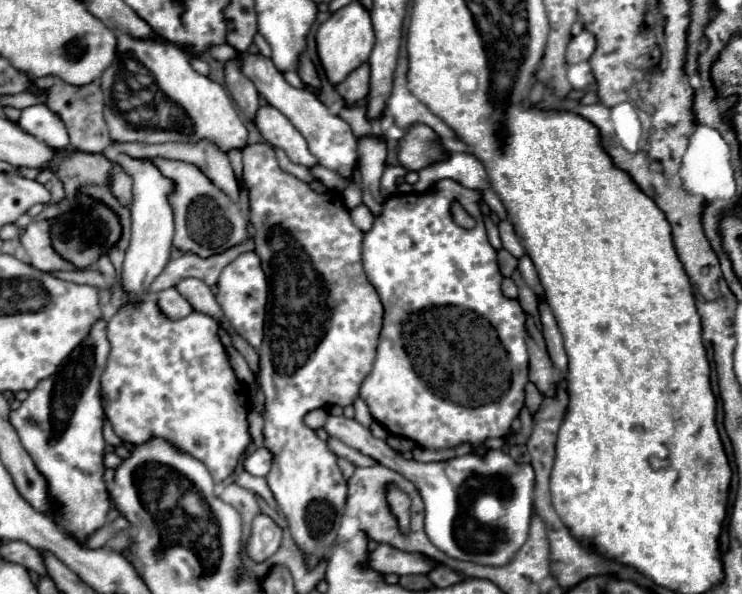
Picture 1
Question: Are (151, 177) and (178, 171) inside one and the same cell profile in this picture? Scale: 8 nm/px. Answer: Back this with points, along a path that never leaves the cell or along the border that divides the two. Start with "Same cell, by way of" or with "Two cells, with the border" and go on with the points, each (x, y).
Two cells, with the border (154, 158), (159, 169), (167, 177), (170, 177), (175, 184), (174, 194), (170, 196), (175, 222), (175, 234), (172, 242), (174, 249)

